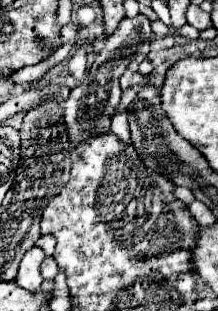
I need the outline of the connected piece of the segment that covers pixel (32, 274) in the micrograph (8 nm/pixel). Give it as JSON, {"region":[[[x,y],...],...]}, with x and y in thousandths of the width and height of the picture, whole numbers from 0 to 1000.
{"region":[[[151,794],[115,814],[96,852],[87,852],[87,878],[78,878],[78,916],[124,929],[133,942],[170,942],[188,910],[197,910],[197,891],[179,878],[179,852],[188,839],[206,833],[197,807],[179,794]]]}

